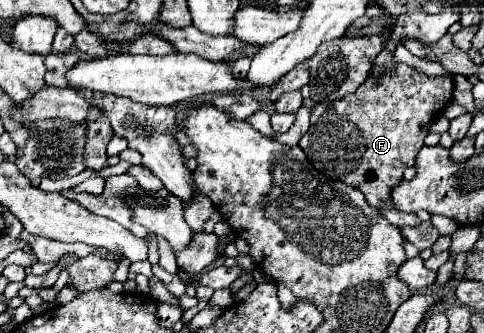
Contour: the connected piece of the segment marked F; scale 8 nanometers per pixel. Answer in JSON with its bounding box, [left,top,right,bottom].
[299,48,453,210]

